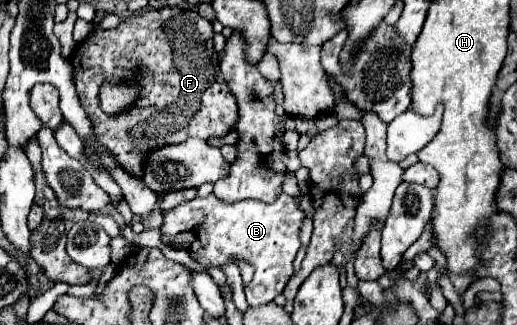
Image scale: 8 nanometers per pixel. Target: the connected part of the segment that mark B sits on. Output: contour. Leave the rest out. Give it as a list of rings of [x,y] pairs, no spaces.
[[[210,193],[208,197],[194,197],[164,211],[158,231],[164,245],[188,251],[202,267],[224,267],[238,261],[250,263],[254,267],[254,277],[244,287],[244,293],[250,307],[256,307],[280,295],[292,277],[292,261],[300,249],[300,227],[304,217],[306,215],[286,193],[270,205],[252,199],[228,203]]]

